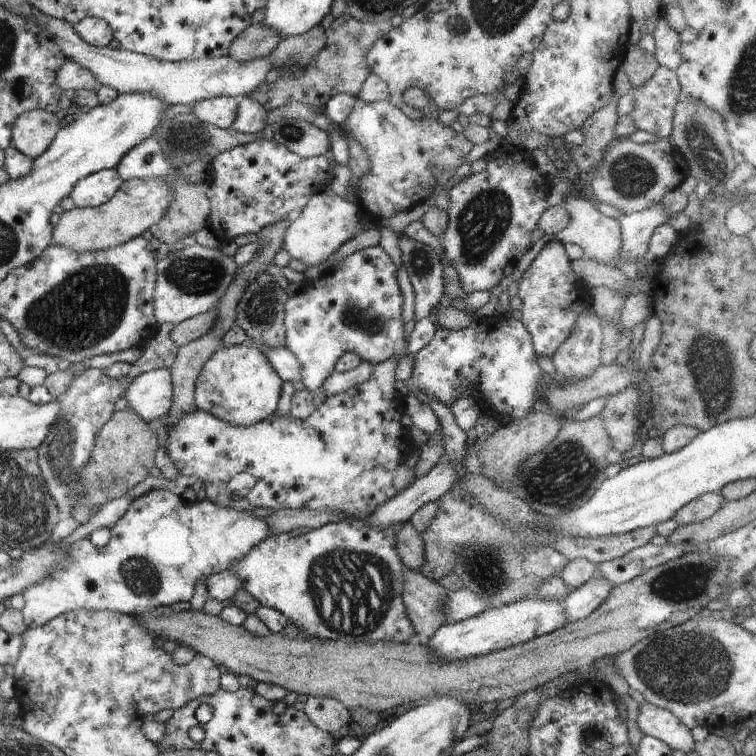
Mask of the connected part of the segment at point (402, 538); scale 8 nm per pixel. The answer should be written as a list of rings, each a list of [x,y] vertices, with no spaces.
[[[409,522],[396,532],[396,550],[404,567],[420,571],[424,566],[425,548],[421,533]]]

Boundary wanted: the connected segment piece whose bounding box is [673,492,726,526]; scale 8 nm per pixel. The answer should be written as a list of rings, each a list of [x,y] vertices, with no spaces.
[[[708,492],[680,508],[674,514],[673,520],[678,522],[679,525],[687,526],[701,523],[712,518],[724,504],[726,504],[726,500],[720,492]]]

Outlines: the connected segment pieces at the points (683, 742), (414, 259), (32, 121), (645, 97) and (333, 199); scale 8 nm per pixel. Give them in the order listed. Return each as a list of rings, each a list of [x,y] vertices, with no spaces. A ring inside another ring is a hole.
[[[648,700],[640,702],[636,724],[645,735],[653,736],[662,743],[668,744],[673,751],[692,751],[695,744],[691,730],[672,714],[669,710],[654,706]]]
[[[399,235],[401,266],[408,276],[415,292],[414,319],[428,318],[433,308],[439,307],[444,292],[443,265],[445,262],[428,244]]]
[[[30,110],[26,114],[20,114],[12,128],[10,146],[28,158],[36,160],[48,150],[48,146],[58,134],[58,122],[62,120],[62,114],[49,113],[45,110]]]
[[[659,66],[648,82],[632,89],[631,93],[636,104],[635,110],[628,116],[635,122],[636,128],[650,132],[657,138],[669,138],[676,102],[681,94],[677,73],[666,66]]]
[[[328,186],[320,192],[316,192],[303,210],[292,218],[290,226],[284,233],[282,250],[286,250],[292,258],[308,266],[310,274],[311,266],[322,264],[328,256],[332,256],[344,242],[348,242],[364,228],[358,222],[358,203],[352,198],[338,196]]]

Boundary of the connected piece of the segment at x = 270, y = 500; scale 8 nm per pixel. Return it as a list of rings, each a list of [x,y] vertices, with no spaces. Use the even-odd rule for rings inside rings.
[[[390,359],[390,360],[384,360],[384,362],[382,362],[382,363],[380,363],[380,364],[377,364],[377,365],[374,365],[374,366],[373,366],[373,370],[372,370],[372,376],[370,376],[370,378],[368,378],[368,380],[366,380],[366,382],[363,382],[363,383],[362,383],[362,384],[360,384],[360,386],[354,386],[354,388],[349,388],[349,389],[348,389],[348,390],[346,390],[346,392],[342,392],[342,394],[336,394],[336,396],[328,396],[328,398],[325,398],[325,400],[324,400],[324,402],[322,402],[322,404],[321,404],[321,405],[319,405],[319,406],[318,406],[318,408],[315,408],[315,410],[314,410],[314,412],[312,412],[312,414],[311,414],[311,415],[310,415],[310,416],[308,416],[308,418],[306,418],[306,420],[298,420],[298,419],[296,419],[296,418],[294,418],[294,417],[292,417],[292,416],[291,416],[291,415],[289,415],[289,416],[279,416],[279,414],[278,414],[278,413],[277,413],[277,412],[274,412],[274,414],[272,414],[272,416],[270,416],[270,417],[269,417],[269,418],[268,418],[268,419],[267,419],[267,420],[262,420],[262,422],[258,422],[258,424],[254,424],[254,426],[249,426],[249,427],[245,427],[245,426],[236,426],[236,425],[233,425],[233,424],[230,424],[230,423],[228,423],[228,422],[224,422],[224,421],[223,421],[223,420],[220,420],[220,418],[216,418],[216,416],[214,416],[214,415],[213,415],[213,414],[210,414],[210,413],[209,413],[209,412],[204,412],[204,411],[202,411],[202,410],[200,410],[200,409],[198,409],[198,408],[197,408],[197,409],[196,409],[196,410],[194,410],[194,412],[188,412],[188,414],[184,414],[184,416],[182,416],[182,418],[180,418],[180,420],[178,420],[178,424],[174,424],[174,426],[172,426],[172,427],[170,427],[170,428],[168,428],[168,446],[167,446],[167,447],[166,447],[166,449],[167,449],[167,450],[168,450],[168,456],[170,456],[170,460],[172,460],[172,463],[173,463],[173,464],[174,464],[174,465],[175,465],[175,466],[176,466],[176,468],[177,468],[177,470],[178,470],[178,472],[179,472],[179,473],[180,473],[180,475],[182,475],[182,476],[196,476],[196,478],[198,478],[198,479],[200,479],[200,480],[202,480],[202,487],[204,487],[204,490],[205,490],[205,491],[206,491],[206,496],[207,496],[207,497],[206,497],[206,498],[208,498],[208,499],[209,499],[209,500],[210,500],[210,501],[212,501],[212,502],[214,502],[214,504],[217,504],[217,505],[218,505],[218,506],[221,506],[221,507],[230,507],[230,508],[233,508],[233,509],[236,509],[236,510],[239,510],[239,511],[252,511],[252,510],[253,510],[253,508],[258,508],[258,506],[260,506],[260,507],[262,507],[262,508],[270,508],[270,509],[272,509],[272,510],[274,510],[274,511],[276,511],[276,510],[280,510],[280,509],[294,509],[294,510],[327,510],[327,511],[330,511],[330,512],[338,512],[338,514],[343,514],[343,516],[344,516],[344,517],[346,517],[346,518],[347,518],[347,519],[351,519],[351,520],[353,520],[353,521],[354,521],[354,522],[355,522],[355,521],[357,521],[357,520],[363,520],[363,521],[365,521],[365,520],[366,520],[366,518],[368,518],[368,516],[370,516],[370,514],[372,514],[372,512],[374,512],[374,510],[376,510],[376,508],[378,508],[378,507],[379,507],[379,506],[382,506],[382,504],[384,504],[384,503],[385,503],[385,502],[388,502],[388,500],[390,500],[390,498],[394,498],[394,496],[396,496],[396,494],[398,494],[398,493],[399,493],[399,492],[402,492],[402,490],[404,490],[404,489],[405,489],[405,488],[408,488],[408,486],[410,486],[410,485],[411,485],[411,484],[414,484],[414,481],[415,481],[415,480],[416,480],[416,479],[417,479],[417,476],[416,476],[416,475],[415,475],[415,469],[412,469],[412,468],[410,468],[410,467],[408,467],[408,466],[407,466],[407,465],[406,465],[406,460],[408,460],[408,457],[409,457],[409,456],[410,456],[410,454],[411,454],[411,451],[412,451],[412,449],[415,449],[415,446],[414,446],[414,445],[413,445],[413,442],[412,442],[412,439],[411,439],[411,438],[410,438],[410,437],[409,437],[409,436],[408,436],[408,433],[407,433],[407,429],[406,429],[406,428],[404,428],[404,427],[403,427],[403,426],[402,426],[402,424],[401,424],[401,423],[400,423],[400,419],[401,419],[401,418],[402,418],[402,415],[403,415],[403,414],[405,414],[405,397],[404,397],[404,396],[403,396],[403,394],[402,394],[402,393],[400,393],[400,391],[398,391],[398,390],[396,390],[396,388],[395,388],[395,386],[394,386],[394,384],[395,384],[395,382],[396,382],[396,365],[397,365],[397,361],[396,361],[396,360],[392,360],[392,359]],[[242,472],[246,472],[246,474],[250,474],[250,476],[252,476],[252,478],[256,478],[256,480],[254,480],[254,482],[252,482],[252,486],[250,486],[250,488],[248,488],[248,494],[246,494],[246,497],[245,497],[245,498],[244,498],[244,499],[242,499],[242,500],[233,500],[233,499],[231,499],[231,498],[230,498],[230,494],[229,494],[229,493],[228,493],[228,492],[226,492],[226,486],[227,486],[227,484],[228,484],[228,482],[230,482],[230,480],[232,480],[232,478],[234,478],[234,476],[236,476],[236,474],[242,474]]]

